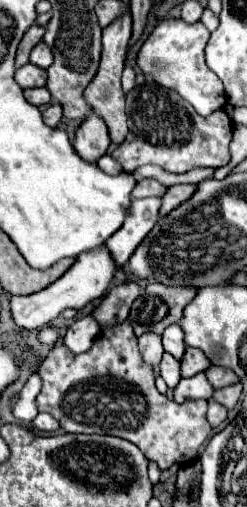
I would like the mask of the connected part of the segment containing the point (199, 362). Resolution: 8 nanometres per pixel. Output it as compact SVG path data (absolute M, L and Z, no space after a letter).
M187 348L183 358L181 358L181 376L183 378L191 378L199 372L205 372L211 366L209 358L203 354L203 350L199 348Z

